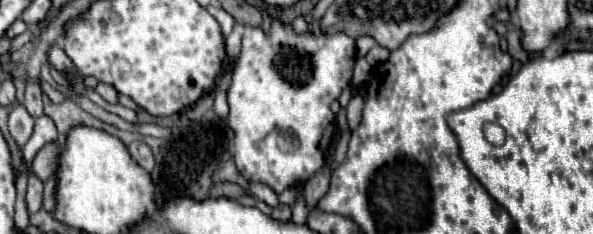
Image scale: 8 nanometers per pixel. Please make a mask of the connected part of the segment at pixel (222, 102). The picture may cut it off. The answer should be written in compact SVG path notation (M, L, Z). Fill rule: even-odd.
M219 89L215 93L215 105L213 105L213 111L219 119L225 119L227 113L229 113L229 105L227 105L227 99L225 99L225 89Z

